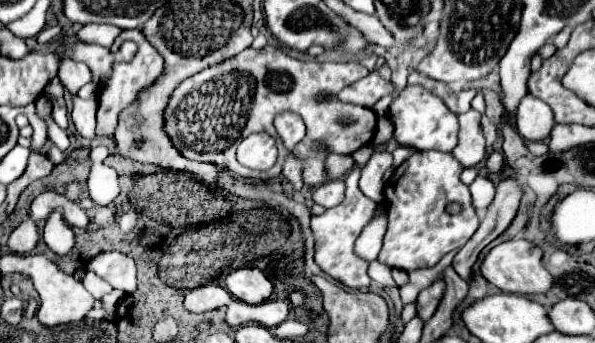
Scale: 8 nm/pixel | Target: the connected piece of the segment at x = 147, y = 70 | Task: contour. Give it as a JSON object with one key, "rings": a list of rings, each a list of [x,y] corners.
{"rings":[[[122,30],[122,34],[114,40],[112,44],[112,52],[118,50],[118,46],[124,40],[134,40],[138,44],[138,52],[134,56],[132,62],[114,62],[112,64],[112,76],[100,86],[98,92],[98,126],[96,126],[96,136],[112,136],[116,122],[118,122],[118,114],[136,100],[140,88],[152,84],[156,80],[156,76],[162,72],[162,56],[156,52],[156,48],[146,40],[146,36],[142,34],[142,30]]]}

